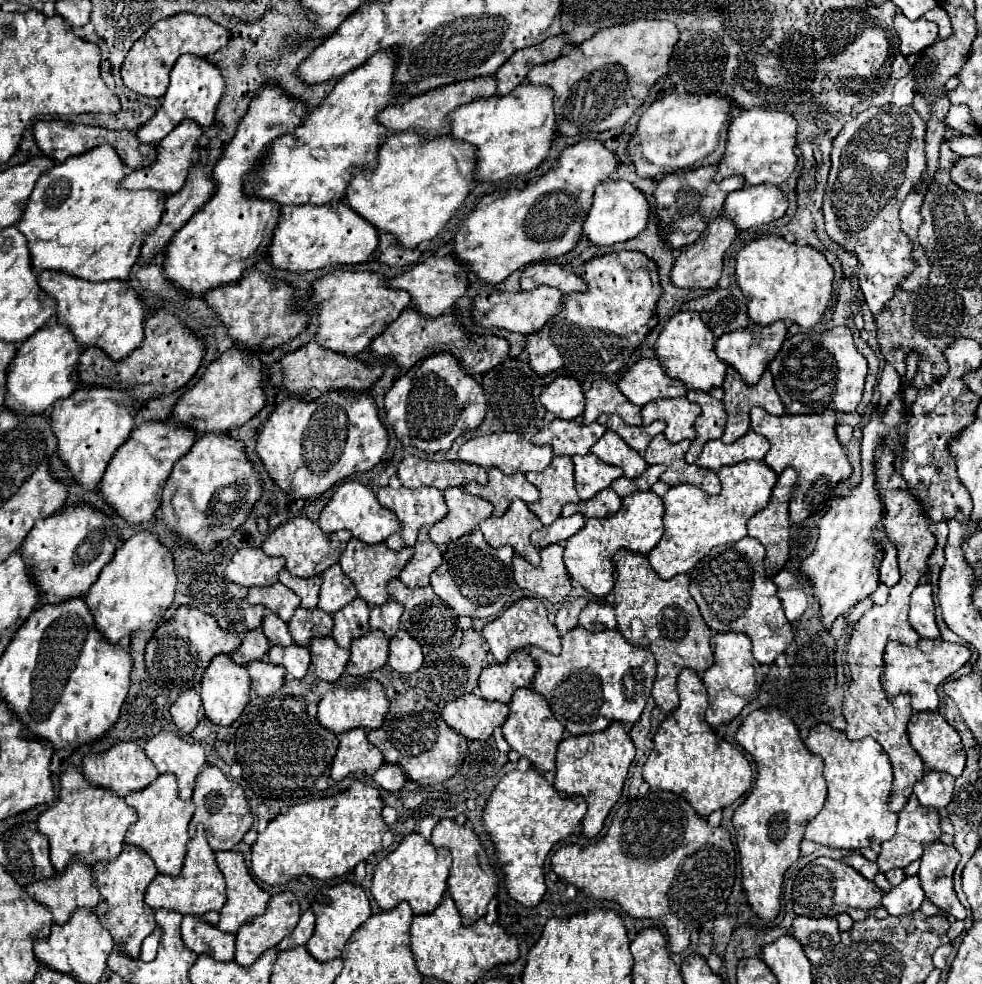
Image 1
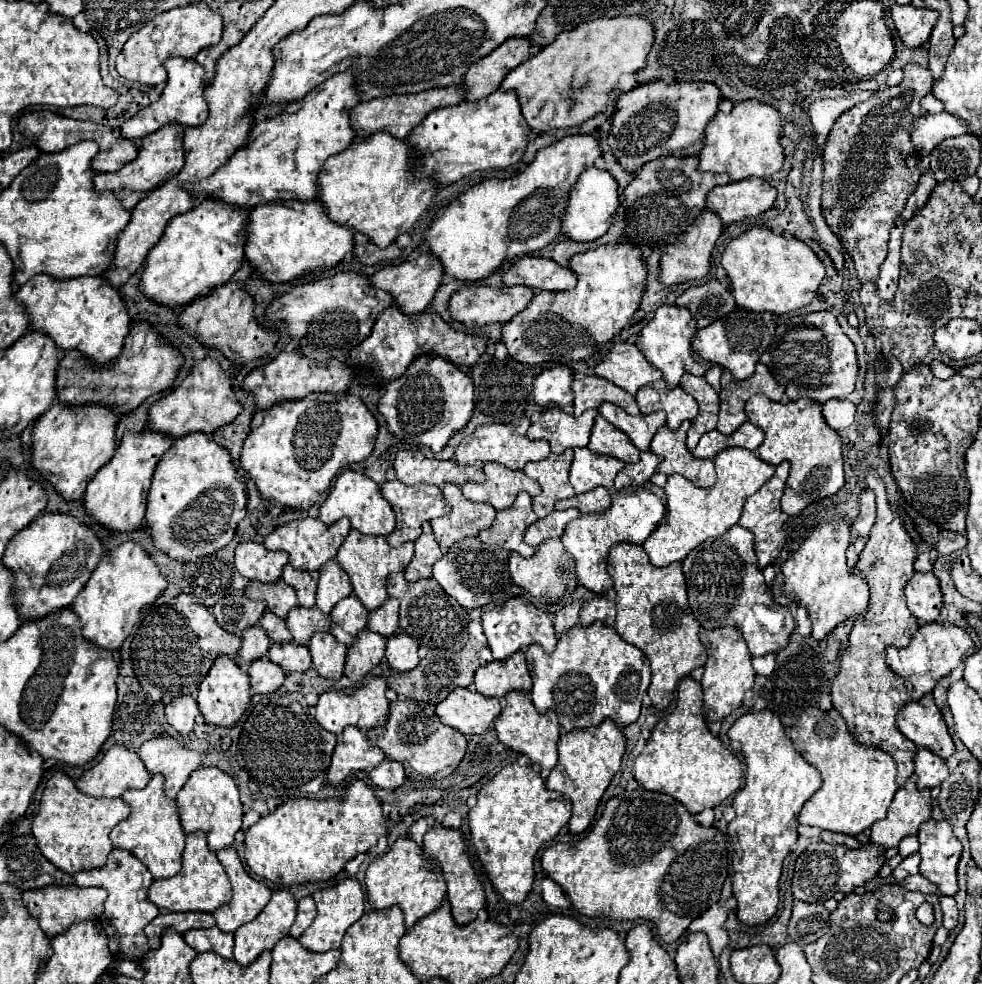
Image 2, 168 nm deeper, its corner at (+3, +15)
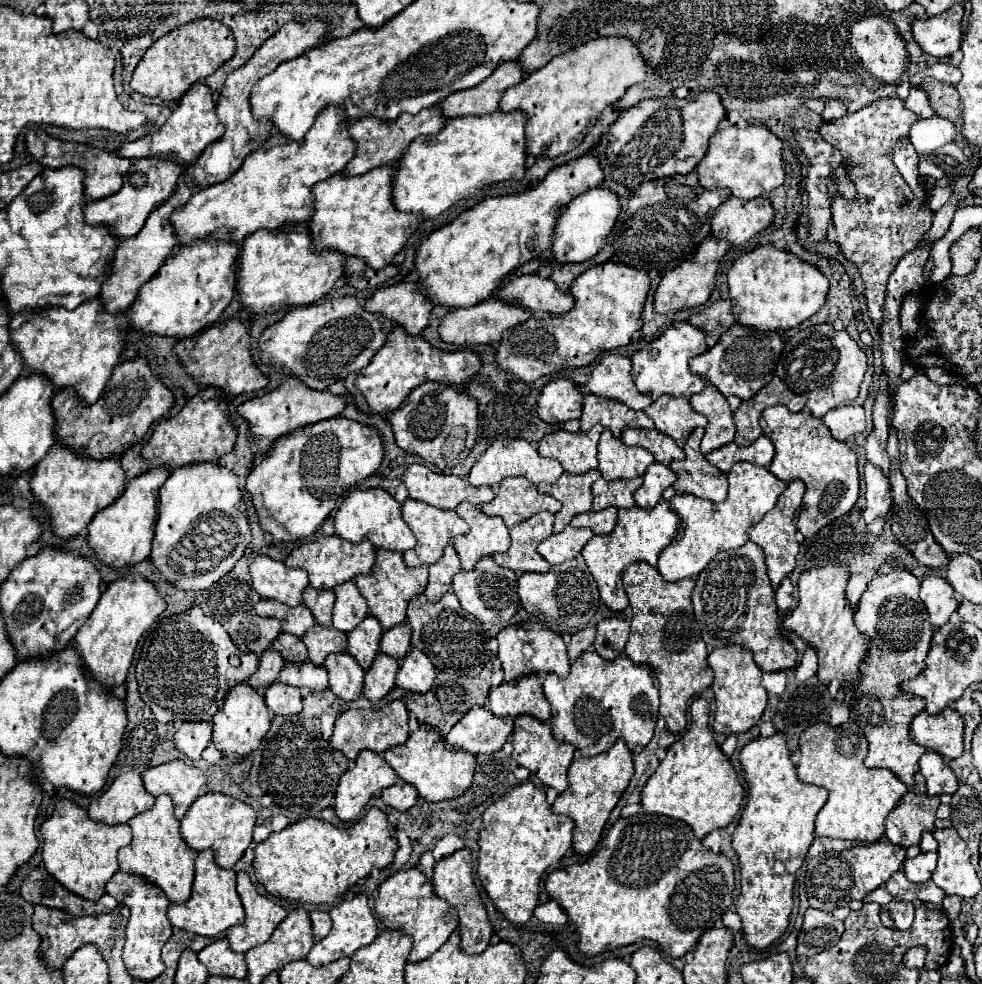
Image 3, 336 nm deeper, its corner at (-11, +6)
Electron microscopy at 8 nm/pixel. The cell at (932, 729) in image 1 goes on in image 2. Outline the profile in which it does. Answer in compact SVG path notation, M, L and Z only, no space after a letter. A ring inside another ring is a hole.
M931 694L905 704L897 714L897 728L917 748L923 746L941 758L949 758L955 752L947 724Z

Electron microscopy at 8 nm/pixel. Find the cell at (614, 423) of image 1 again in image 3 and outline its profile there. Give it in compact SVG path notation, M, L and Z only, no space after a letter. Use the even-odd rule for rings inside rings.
M623 429L621 441L625 445L637 445L655 455L657 463L669 465L673 459L683 459L683 449L675 443L675 439L659 433L657 429Z

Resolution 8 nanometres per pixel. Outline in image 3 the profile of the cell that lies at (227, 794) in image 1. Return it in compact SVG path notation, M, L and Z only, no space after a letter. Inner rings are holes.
M205 793L195 799L195 803L181 819L181 837L195 851L213 849L219 867L233 867L243 857L245 849L251 845L253 827L255 827L255 811L251 805L223 793Z

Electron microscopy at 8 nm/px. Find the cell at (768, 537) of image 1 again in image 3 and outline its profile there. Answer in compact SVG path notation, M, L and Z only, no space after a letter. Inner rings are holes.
M795 479L789 483L789 487L785 489L785 493L779 497L777 505L757 523L749 529L749 539L755 541L759 547L763 547L765 551L765 557L767 557L767 575L771 579L771 585L773 589L779 587L781 579L785 579L793 567L795 567L795 557L797 557L797 551L799 551L799 543L795 539L795 533L797 533L797 511L801 507L801 497L805 493L805 485L803 481Z

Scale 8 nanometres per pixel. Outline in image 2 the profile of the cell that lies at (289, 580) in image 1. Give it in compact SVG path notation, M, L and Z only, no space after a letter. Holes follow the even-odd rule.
M287 564L281 578L289 586L295 588L297 598L299 598L299 606L303 606L303 608L313 608L315 606L315 590L317 590L319 572L299 572L291 564Z

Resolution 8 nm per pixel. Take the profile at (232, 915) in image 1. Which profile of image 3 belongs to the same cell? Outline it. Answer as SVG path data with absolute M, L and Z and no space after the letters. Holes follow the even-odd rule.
M245 871L237 873L237 893L245 907L245 921L243 925L231 927L225 933L231 941L231 949L245 953L271 937L273 929L287 915L287 909L279 903L273 903L269 897L259 895Z

